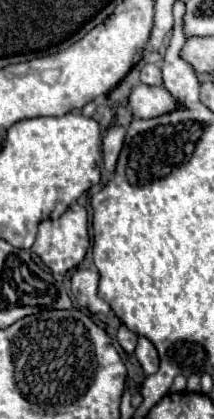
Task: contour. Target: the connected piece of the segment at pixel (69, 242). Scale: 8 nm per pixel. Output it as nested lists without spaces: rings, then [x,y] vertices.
[[[72,203],[68,207],[68,211],[60,219],[40,223],[38,233],[36,233],[36,241],[30,247],[30,251],[36,253],[52,273],[64,275],[66,271],[70,271],[72,267],[76,267],[84,259],[88,245],[90,245],[90,239],[88,239],[88,215],[86,215],[86,209],[82,205],[78,205],[78,203]]]

